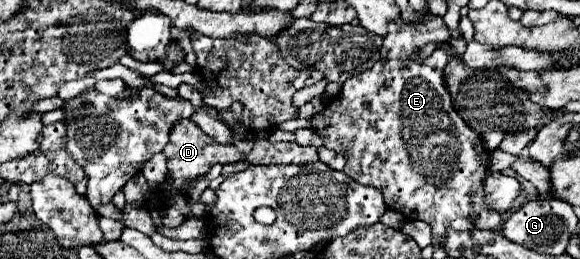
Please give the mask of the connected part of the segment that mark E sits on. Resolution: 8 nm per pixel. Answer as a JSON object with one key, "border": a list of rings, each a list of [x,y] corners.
{"border":[[[428,17],[420,29],[416,25],[404,25],[404,21],[396,21],[388,25],[388,37],[382,45],[382,57],[376,61],[368,71],[360,73],[358,77],[350,77],[340,95],[332,99],[332,103],[316,113],[312,117],[312,129],[324,139],[324,145],[328,149],[334,149],[336,153],[346,153],[346,175],[362,185],[372,185],[382,191],[384,203],[388,209],[394,209],[402,213],[404,217],[410,217],[408,221],[426,221],[434,235],[432,243],[440,241],[440,233],[448,225],[452,229],[500,229],[502,217],[496,209],[488,207],[484,203],[484,179],[488,175],[488,151],[484,147],[484,141],[480,135],[476,135],[464,119],[454,111],[450,93],[444,89],[442,71],[448,63],[448,55],[432,55],[422,63],[412,61],[414,51],[424,47],[430,41],[446,43],[450,41],[450,31],[444,25],[442,17]]]}

